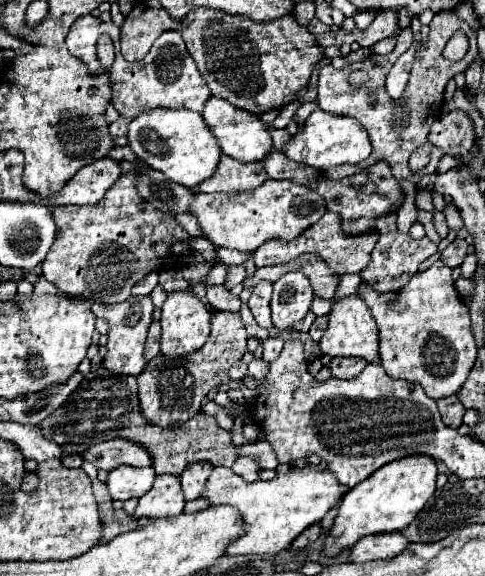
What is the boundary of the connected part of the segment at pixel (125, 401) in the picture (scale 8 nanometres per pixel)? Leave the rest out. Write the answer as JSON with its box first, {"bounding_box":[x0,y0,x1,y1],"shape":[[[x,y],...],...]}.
{"bounding_box":[40,369,238,475],"shape":[[[106,369],[88,373],[78,385],[78,389],[66,399],[66,403],[56,413],[52,413],[52,417],[46,417],[40,423],[40,429],[50,441],[58,445],[62,443],[94,445],[98,441],[126,437],[134,443],[144,445],[152,453],[156,473],[164,473],[166,467],[166,471],[170,471],[172,475],[180,475],[180,471],[184,471],[194,461],[210,461],[212,465],[224,465],[228,457],[232,467],[234,459],[238,457],[230,433],[220,429],[216,419],[204,415],[202,411],[176,429],[162,429],[148,425],[140,413],[136,397],[136,377],[120,377],[108,373]]]}

